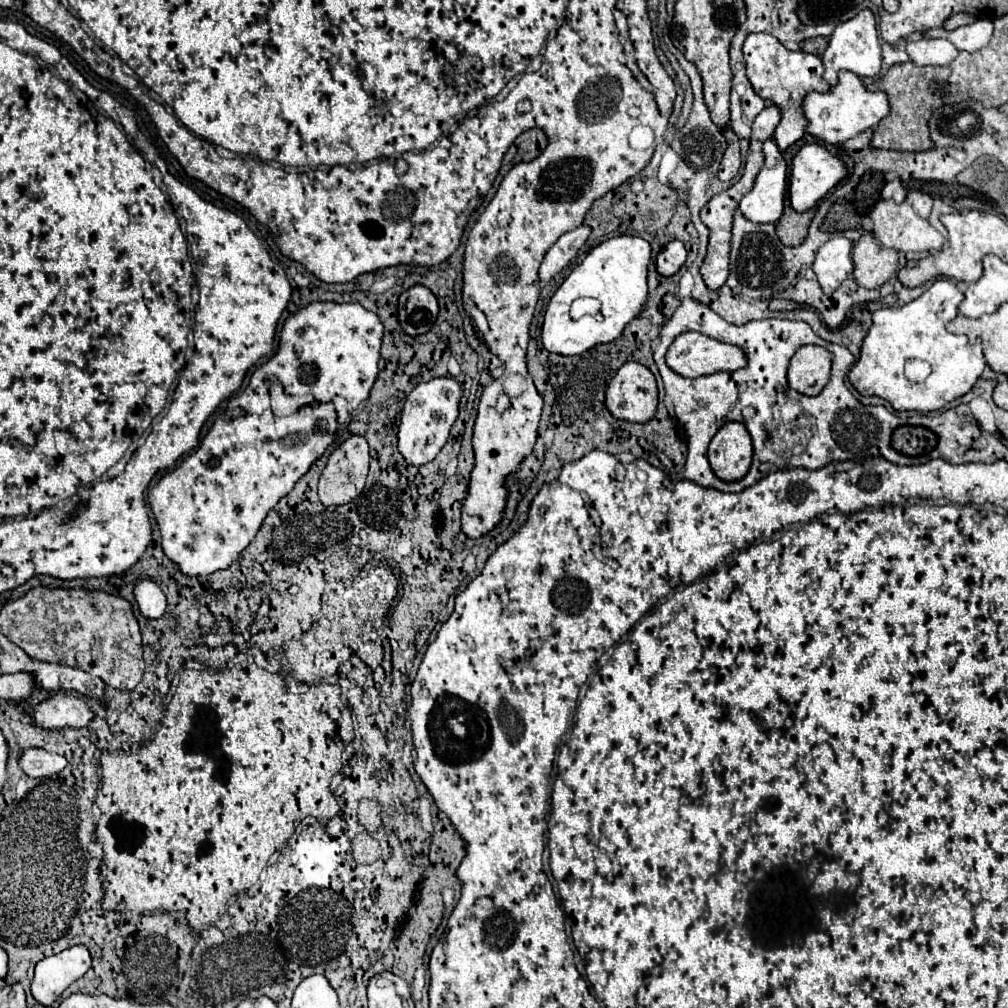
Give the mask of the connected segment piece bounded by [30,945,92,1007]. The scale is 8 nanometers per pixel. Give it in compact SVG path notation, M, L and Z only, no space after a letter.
M74 945L58 955L44 957L34 971L30 991L42 1005L52 1005L62 991L90 969L90 953L84 945Z

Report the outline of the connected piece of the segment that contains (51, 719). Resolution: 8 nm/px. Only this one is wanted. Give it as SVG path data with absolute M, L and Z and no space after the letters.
M56 693L48 701L40 703L34 709L34 721L46 729L60 729L60 727L86 727L92 719L92 711L86 707L84 701Z

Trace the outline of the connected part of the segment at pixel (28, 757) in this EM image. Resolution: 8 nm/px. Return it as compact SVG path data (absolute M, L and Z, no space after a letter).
M38 747L24 749L24 753L20 757L20 767L24 769L24 773L28 777L52 777L52 775L60 773L66 765L68 765L68 761L64 757L48 753Z

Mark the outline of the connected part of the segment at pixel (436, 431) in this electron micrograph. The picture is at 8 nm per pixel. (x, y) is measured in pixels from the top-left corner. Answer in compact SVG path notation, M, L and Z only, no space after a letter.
M440 377L428 383L420 383L406 397L406 405L404 405L400 427L398 427L398 451L410 465L420 467L424 463L430 463L446 445L450 427L458 419L460 397L462 397L460 385L452 377Z

